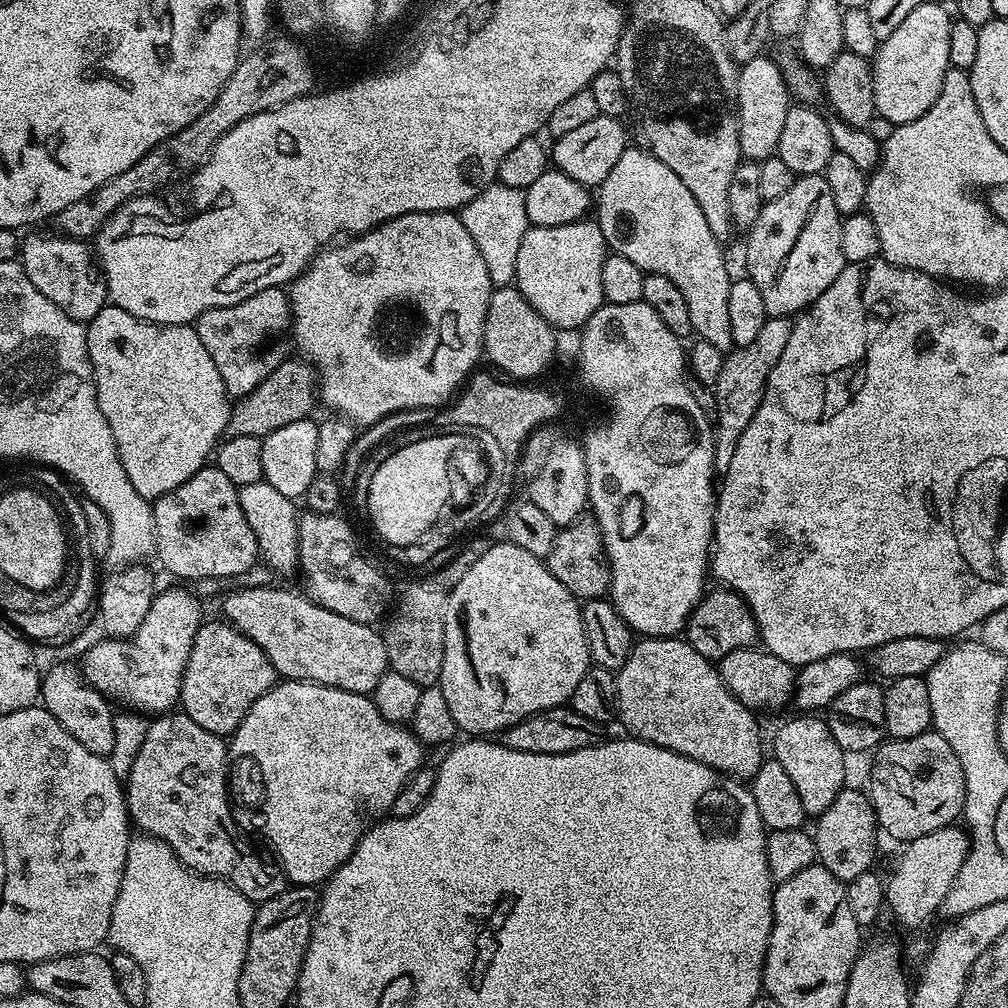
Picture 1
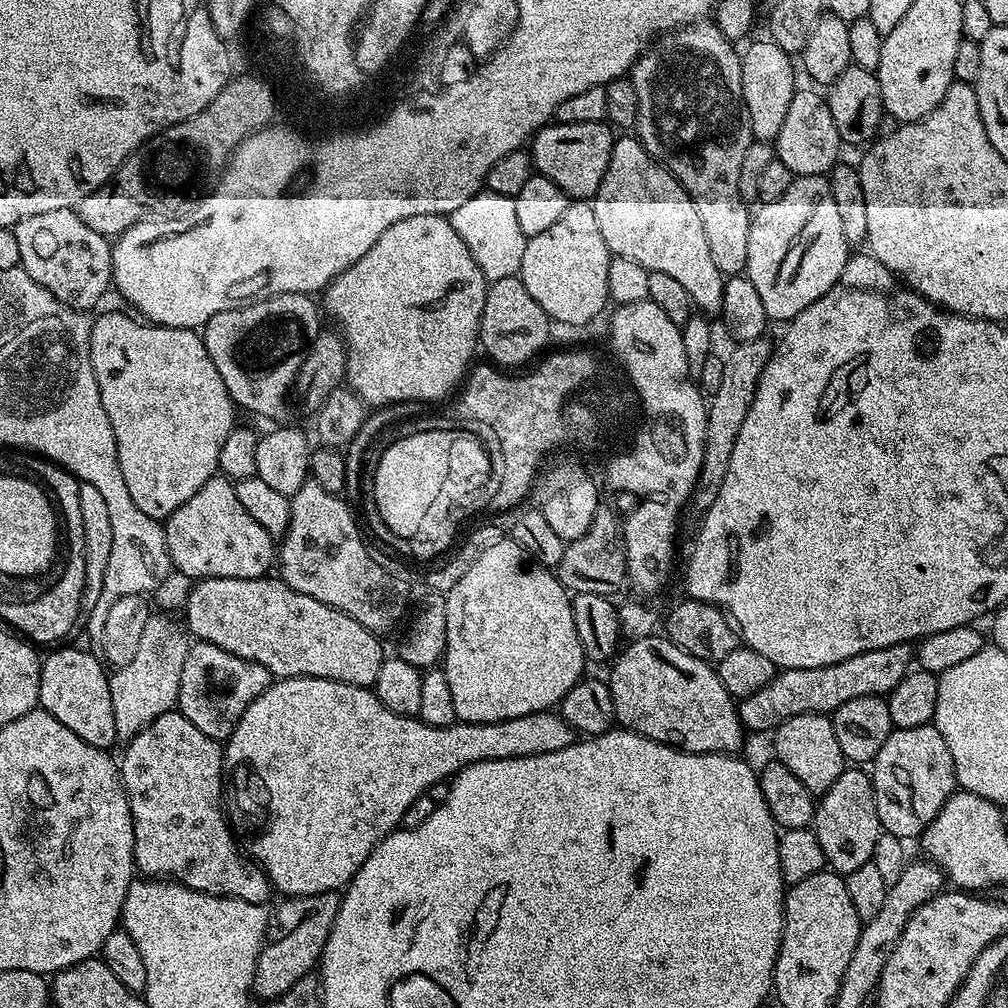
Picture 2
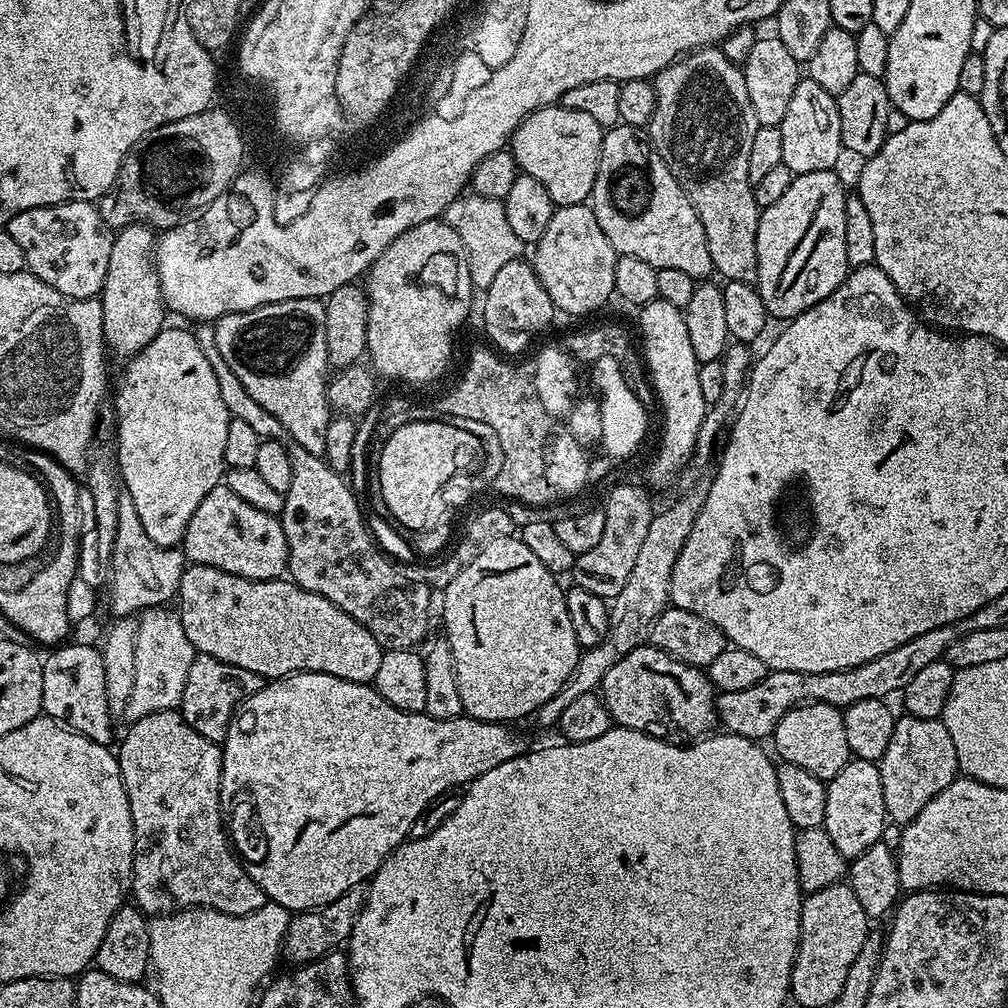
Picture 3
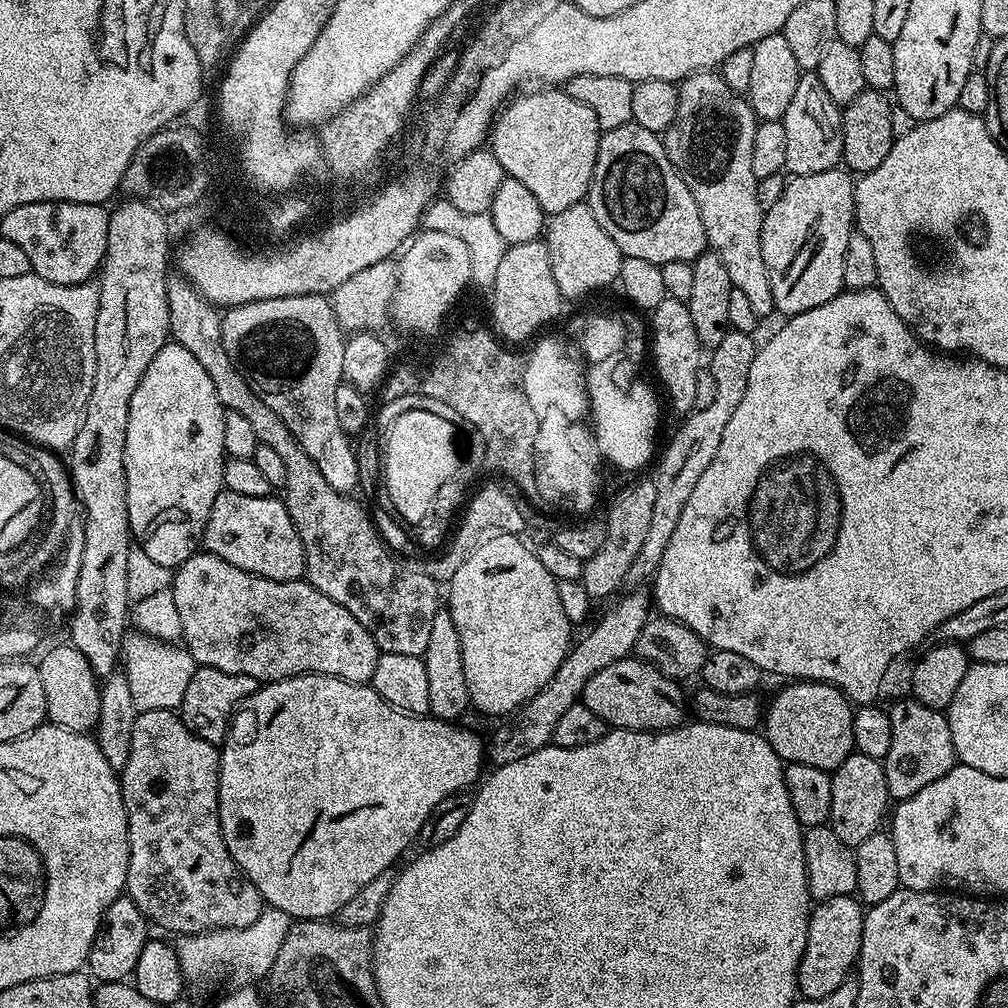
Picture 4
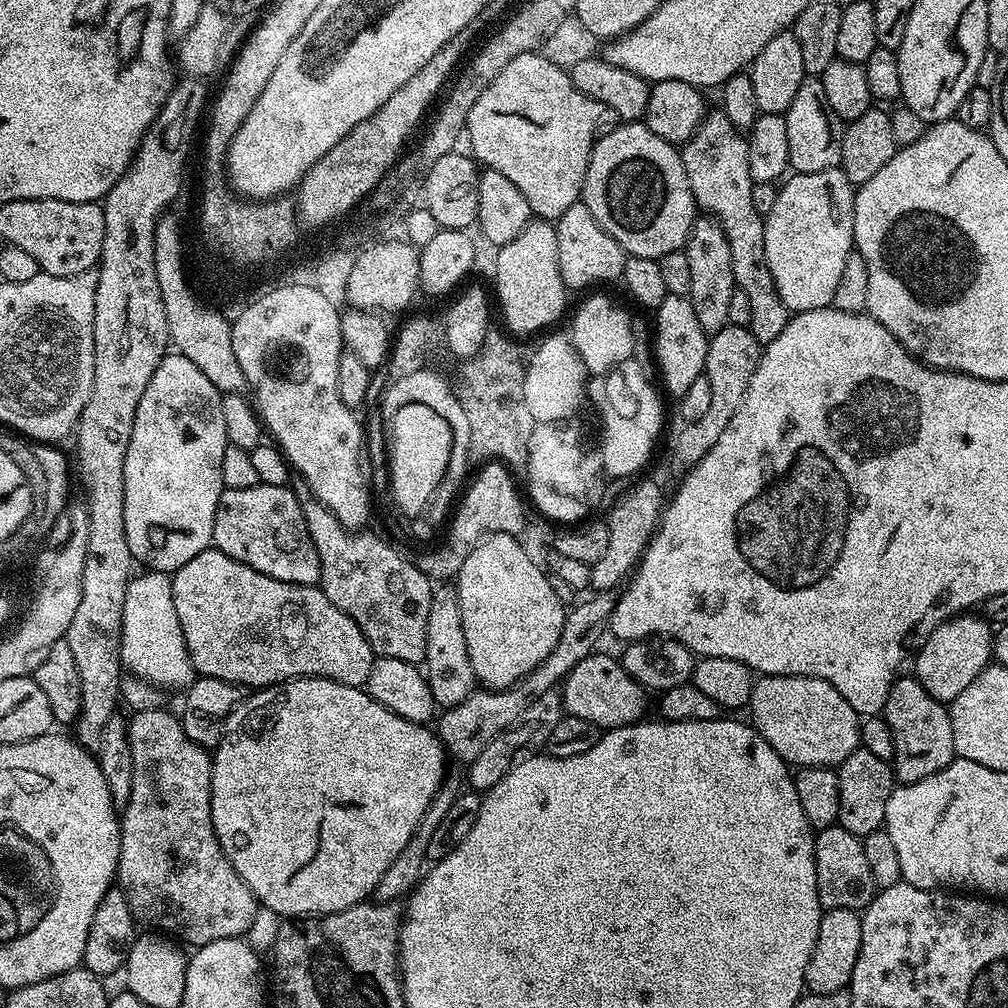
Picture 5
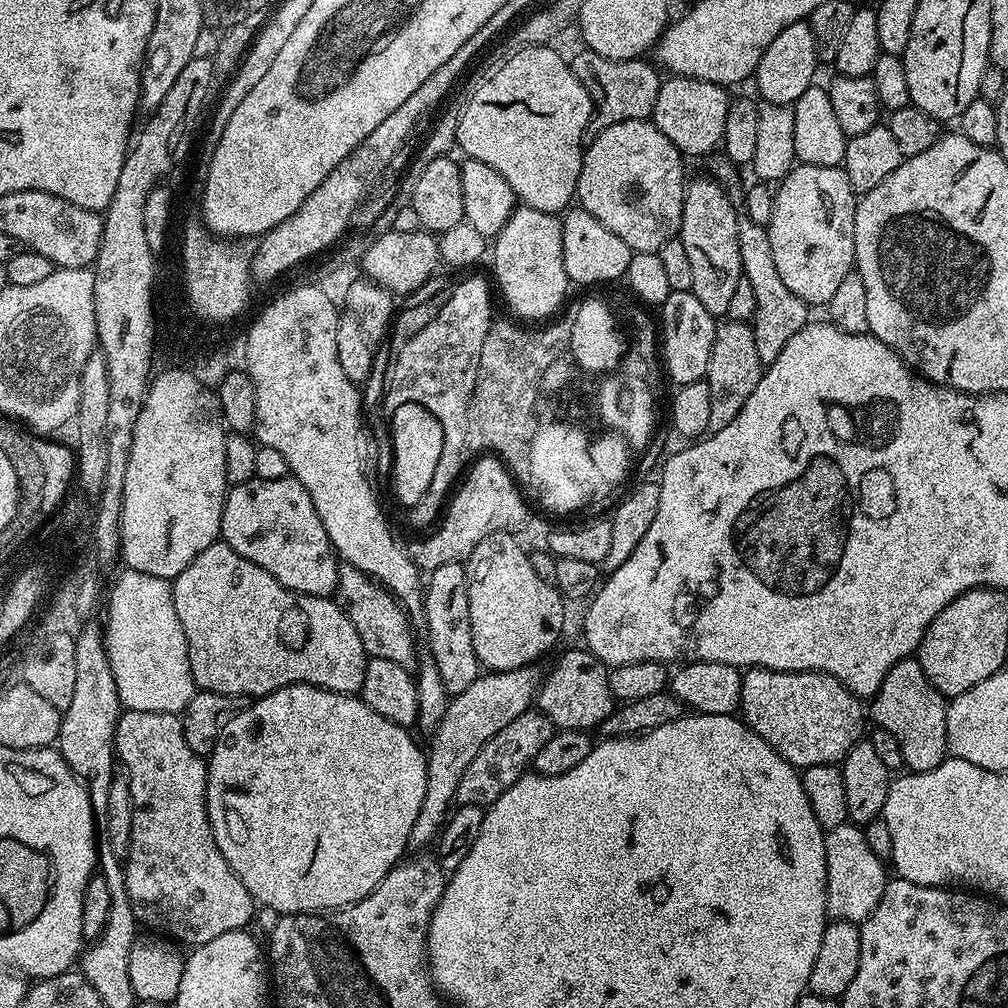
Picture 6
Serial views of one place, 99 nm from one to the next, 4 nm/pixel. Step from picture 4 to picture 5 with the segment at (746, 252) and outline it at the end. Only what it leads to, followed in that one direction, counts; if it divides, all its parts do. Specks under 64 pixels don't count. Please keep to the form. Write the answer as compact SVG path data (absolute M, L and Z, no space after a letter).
M723 110L715 111L705 115L703 123L679 149L679 153L697 209L710 214L725 232L730 244L735 287L741 288L750 302L750 323L746 326L763 346L774 342L774 338L786 330L790 313L786 302L782 302L778 294L778 286L774 286L774 278L766 262L764 217L754 210L754 181L750 178L748 141L745 133L732 125Z

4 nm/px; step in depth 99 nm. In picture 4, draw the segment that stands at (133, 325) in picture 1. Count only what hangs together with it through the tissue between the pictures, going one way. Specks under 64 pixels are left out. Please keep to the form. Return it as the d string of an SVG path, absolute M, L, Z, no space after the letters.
M169 342L154 354L154 362L146 366L134 398L130 398L130 422L126 422L126 490L128 491L128 517L132 539L146 552L147 557L159 565L175 570L186 558L201 547L206 522L214 506L214 498L224 488L224 443L222 422L226 409L214 394L214 382L202 370L202 365L186 350L186 346Z

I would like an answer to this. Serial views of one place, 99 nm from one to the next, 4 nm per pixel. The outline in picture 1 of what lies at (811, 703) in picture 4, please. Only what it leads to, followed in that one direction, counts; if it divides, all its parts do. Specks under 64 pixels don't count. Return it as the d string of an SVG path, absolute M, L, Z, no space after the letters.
M796 714L776 732L770 744L770 752L775 760L782 762L790 782L798 789L798 798L802 798L802 806L809 817L820 816L838 798L838 794L846 786L844 780L844 759L846 753L834 742L834 734L830 730L827 719L816 714Z

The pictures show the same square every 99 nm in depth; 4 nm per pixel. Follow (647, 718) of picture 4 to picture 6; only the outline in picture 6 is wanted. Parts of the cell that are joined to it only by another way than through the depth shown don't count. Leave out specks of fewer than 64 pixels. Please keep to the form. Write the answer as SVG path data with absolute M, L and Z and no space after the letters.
M587 647L572 648L556 660L556 665L543 677L536 693L535 707L552 720L557 729L592 730L612 713L614 701L608 685L609 669Z

